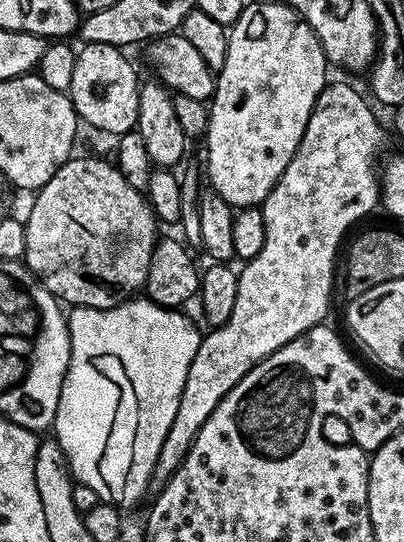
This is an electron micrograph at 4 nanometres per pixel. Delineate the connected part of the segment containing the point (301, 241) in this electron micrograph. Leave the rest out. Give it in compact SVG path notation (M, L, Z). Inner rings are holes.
M337 81L326 84L322 89L315 107L311 111L311 115L307 119L307 127L303 131L303 139L299 143L299 147L295 151L295 155L291 159L291 163L287 163L287 167L283 171L283 175L275 183L275 187L267 195L267 199L260 206L260 211L265 220L265 242L263 243L263 251L259 251L259 255L255 255L255 259L244 262L243 268L238 272L239 279L239 296L235 298L235 311L231 311L231 319L227 319L225 325L221 325L218 329L209 329L204 334L199 343L199 347L195 351L195 359L191 359L191 371L187 371L187 383L183 383L183 395L179 399L179 411L175 413L175 423L171 423L171 431L167 431L167 439L163 443L163 447L159 447L159 459L153 468L154 486L160 487L166 485L171 479L173 472L183 463L183 459L187 455L187 451L191 447L191 443L195 439L195 435L199 435L199 427L203 423L207 423L207 419L211 415L211 411L215 411L215 407L223 399L223 395L227 395L227 391L231 391L231 387L235 387L235 383L239 383L239 379L243 379L243 375L247 375L247 371L251 371L263 359L267 359L275 351L279 351L279 347L283 347L287 343L291 343L291 339L295 339L299 335L303 335L311 327L322 324L326 320L325 316L329 313L329 292L333 289L333 260L337 257L337 248L346 240L345 232L356 223L360 217L365 217L373 208L379 205L379 173L375 168L373 170L373 157L377 157L381 153L381 144L385 141L385 133L381 130L381 125L377 122L377 117L373 114L373 109L367 102L361 98L361 93L357 89L352 89L345 81ZM184 429L189 429L182 439L181 445L176 445L177 436Z

